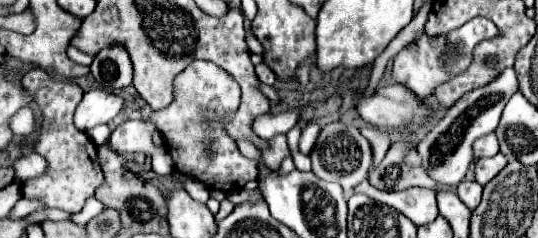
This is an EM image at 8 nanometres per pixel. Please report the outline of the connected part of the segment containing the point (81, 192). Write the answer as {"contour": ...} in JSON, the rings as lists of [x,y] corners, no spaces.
{"contour":[[[42,68],[30,70],[22,78],[24,88],[36,96],[36,104],[42,112],[42,132],[34,142],[34,150],[48,160],[48,170],[40,178],[26,180],[22,184],[22,194],[26,198],[38,198],[50,208],[60,208],[66,212],[80,212],[88,198],[94,196],[96,188],[104,182],[104,172],[98,162],[98,150],[94,142],[74,125],[73,117],[83,97],[83,90],[73,81],[50,76]]]}

